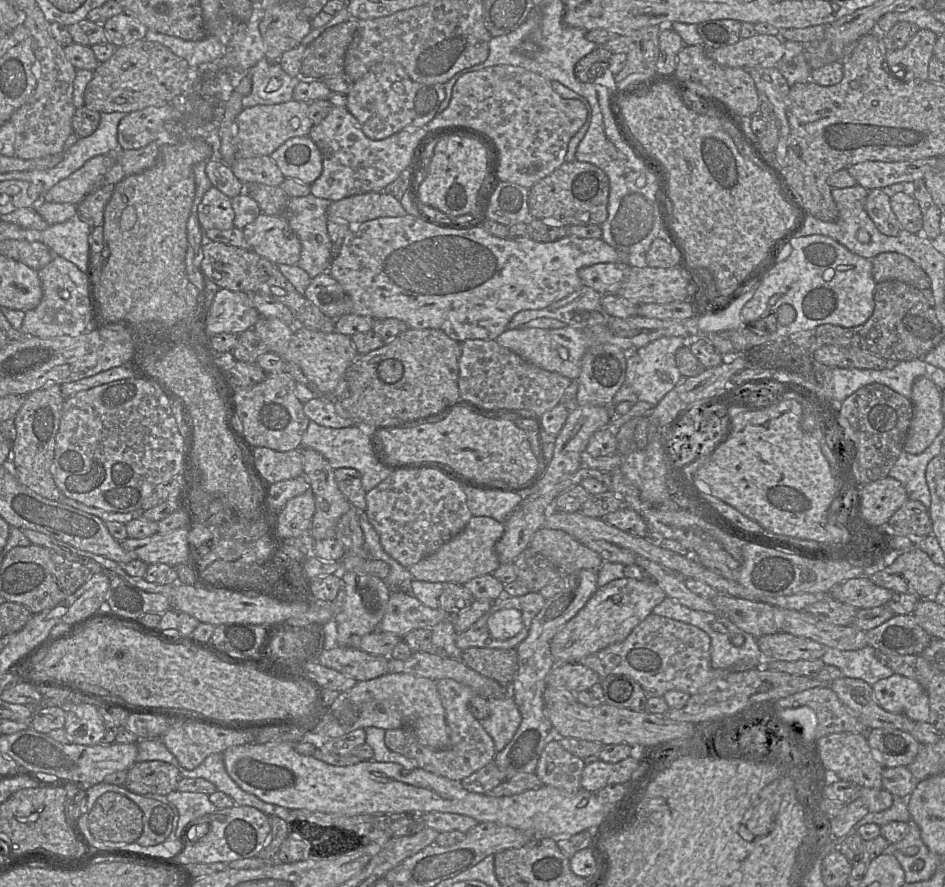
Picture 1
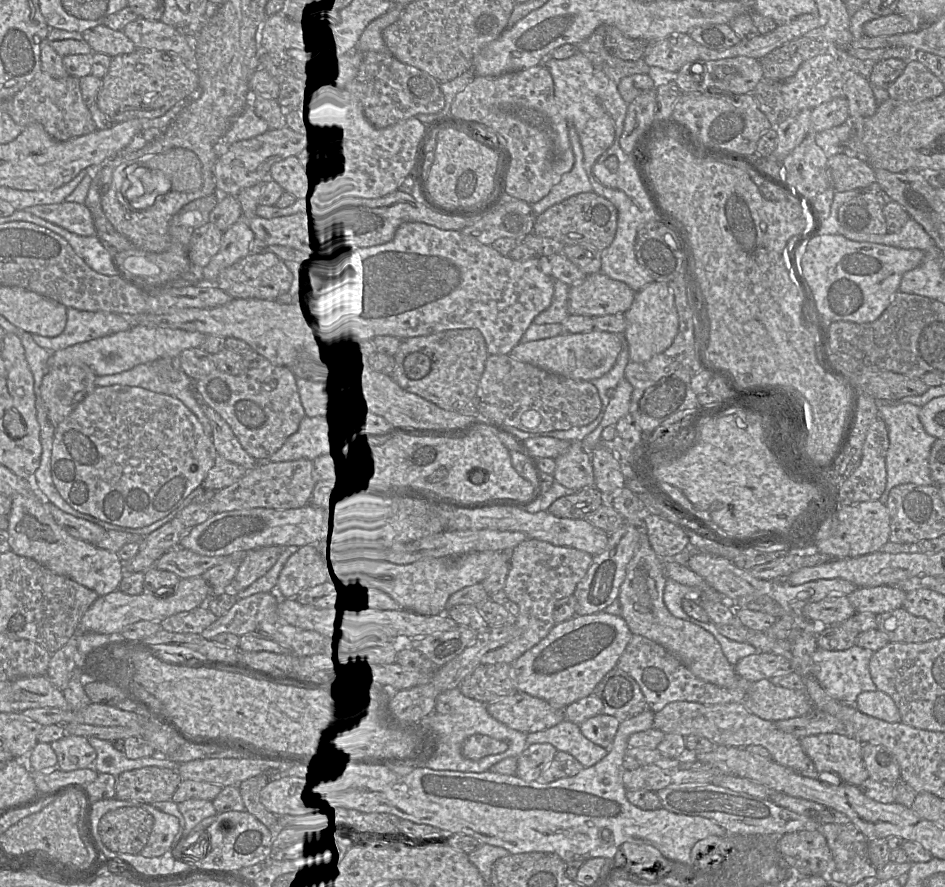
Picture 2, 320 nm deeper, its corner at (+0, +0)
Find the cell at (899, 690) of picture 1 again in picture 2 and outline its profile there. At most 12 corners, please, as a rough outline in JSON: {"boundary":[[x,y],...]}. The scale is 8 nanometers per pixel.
{"boundary":[[876,690],[858,695],[855,707],[886,722],[901,722],[894,700]]}

